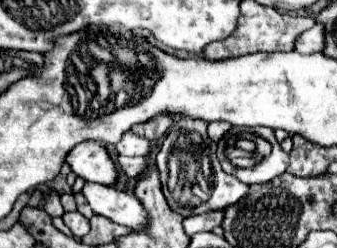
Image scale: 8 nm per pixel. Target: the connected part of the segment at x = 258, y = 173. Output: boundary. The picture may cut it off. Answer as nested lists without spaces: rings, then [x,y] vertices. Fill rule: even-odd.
[[[252,128],[252,134],[258,134],[262,136],[264,140],[268,140],[272,144],[272,154],[262,158],[258,162],[258,166],[254,168],[236,168],[232,162],[228,162],[226,158],[226,140],[222,138],[218,142],[218,160],[222,164],[222,168],[226,170],[226,174],[232,174],[236,176],[240,182],[244,184],[262,184],[262,182],[268,182],[280,174],[286,172],[288,168],[288,162],[290,162],[290,156],[280,148],[274,132],[270,128]]]

